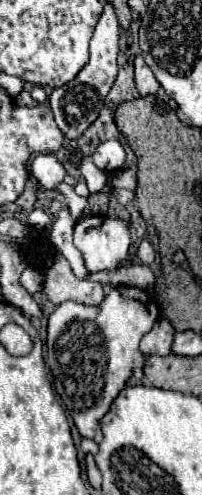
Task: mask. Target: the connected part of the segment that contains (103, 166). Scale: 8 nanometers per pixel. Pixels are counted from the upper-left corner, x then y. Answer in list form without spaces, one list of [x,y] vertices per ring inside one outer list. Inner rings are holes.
[[[97,147],[93,161],[101,171],[113,173],[125,165],[125,151],[123,147]]]

